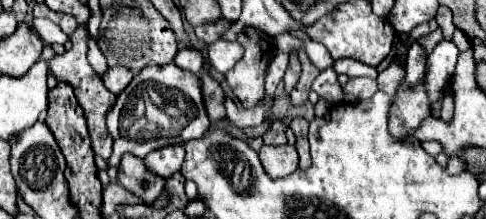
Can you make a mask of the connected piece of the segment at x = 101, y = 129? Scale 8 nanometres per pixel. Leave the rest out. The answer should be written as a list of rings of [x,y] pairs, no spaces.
[[[79,26],[73,36],[71,36],[71,48],[65,50],[63,54],[57,54],[53,56],[47,64],[49,64],[49,74],[53,74],[57,78],[57,82],[65,82],[65,84],[71,84],[73,90],[75,90],[75,98],[79,102],[79,106],[83,108],[85,112],[85,120],[87,120],[87,126],[89,126],[89,136],[91,136],[91,144],[93,144],[93,152],[97,156],[101,156],[103,160],[107,160],[111,156],[111,144],[113,144],[113,138],[109,138],[109,132],[105,130],[105,114],[109,110],[109,106],[113,106],[113,98],[115,94],[109,92],[101,80],[101,76],[97,76],[93,72],[93,68],[89,66],[87,58],[87,30],[83,26]]]

